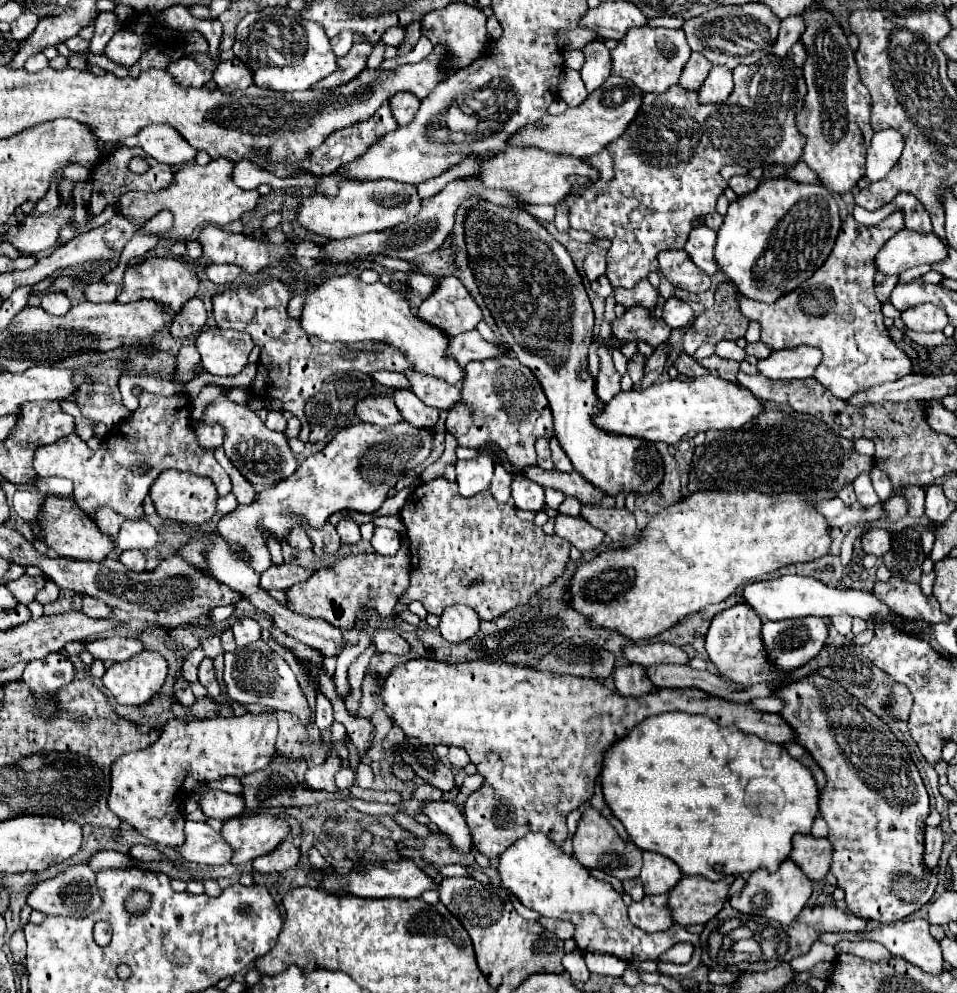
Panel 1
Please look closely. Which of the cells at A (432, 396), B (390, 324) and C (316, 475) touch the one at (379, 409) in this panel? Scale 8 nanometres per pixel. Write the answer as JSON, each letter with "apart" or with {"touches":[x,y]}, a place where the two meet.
{"A":"apart","B":"apart","C":{"touches":[379,424]}}

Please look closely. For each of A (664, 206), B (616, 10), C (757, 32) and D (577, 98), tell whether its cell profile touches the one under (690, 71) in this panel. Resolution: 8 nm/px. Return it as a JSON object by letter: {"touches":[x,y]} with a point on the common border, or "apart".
{"A":{"touches":[687,88]},"B":"apart","C":{"touches":[704,56]},"D":"apart"}

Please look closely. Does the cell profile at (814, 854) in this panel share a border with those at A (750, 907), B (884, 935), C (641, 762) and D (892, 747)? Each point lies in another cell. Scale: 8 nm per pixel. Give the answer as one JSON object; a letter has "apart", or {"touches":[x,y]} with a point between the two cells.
{"A":{"touches":[800,869]},"B":"apart","C":{"touches":[792,839]},"D":{"touches":[832,851]}}

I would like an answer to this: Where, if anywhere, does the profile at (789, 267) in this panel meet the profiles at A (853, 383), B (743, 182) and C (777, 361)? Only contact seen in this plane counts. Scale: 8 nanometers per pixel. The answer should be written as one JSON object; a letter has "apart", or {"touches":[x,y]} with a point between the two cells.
{"A":{"touches":[804,281]},"B":{"touches":[752,191]},"C":"apart"}

